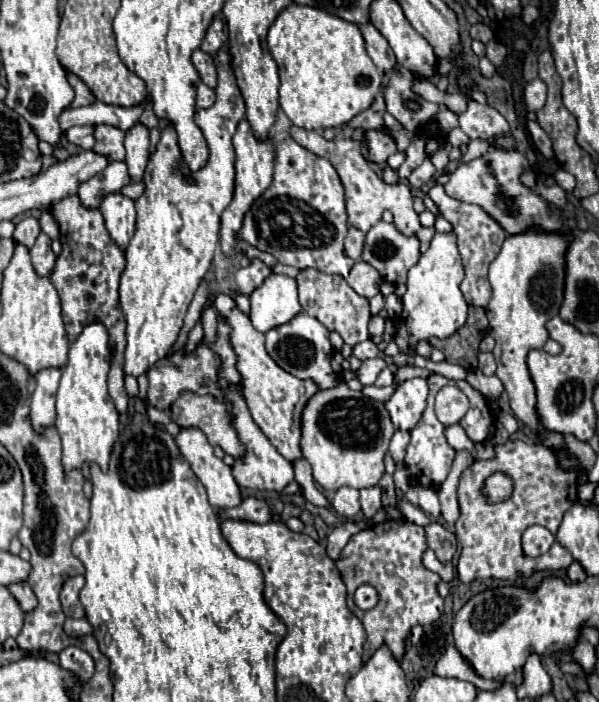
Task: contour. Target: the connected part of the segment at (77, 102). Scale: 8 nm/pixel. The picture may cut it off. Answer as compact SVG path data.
M69 74L69 84L73 86L73 90L75 90L75 100L73 100L73 108L77 108L77 106L87 106L87 104L91 104L91 102L95 102L95 96L89 92L89 88L77 78L77 76L73 76L73 74Z

